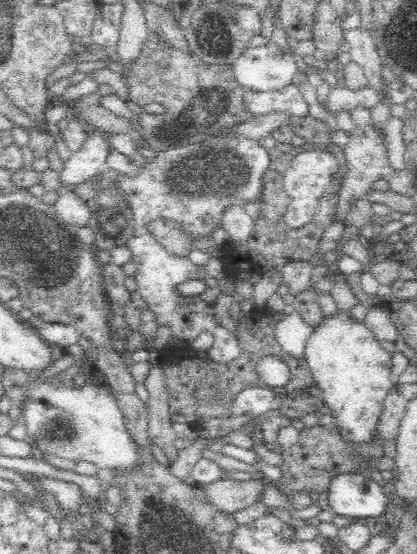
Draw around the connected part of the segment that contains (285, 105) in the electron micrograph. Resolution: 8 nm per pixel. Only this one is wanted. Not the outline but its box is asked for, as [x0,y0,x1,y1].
[242,83,309,118]

